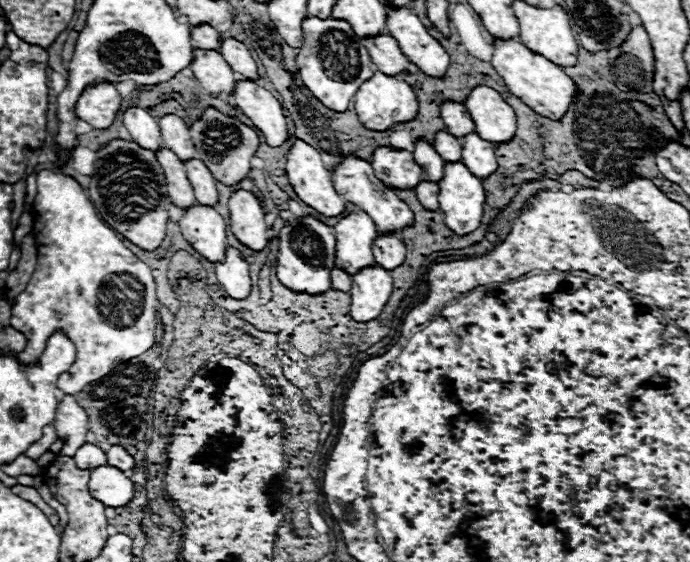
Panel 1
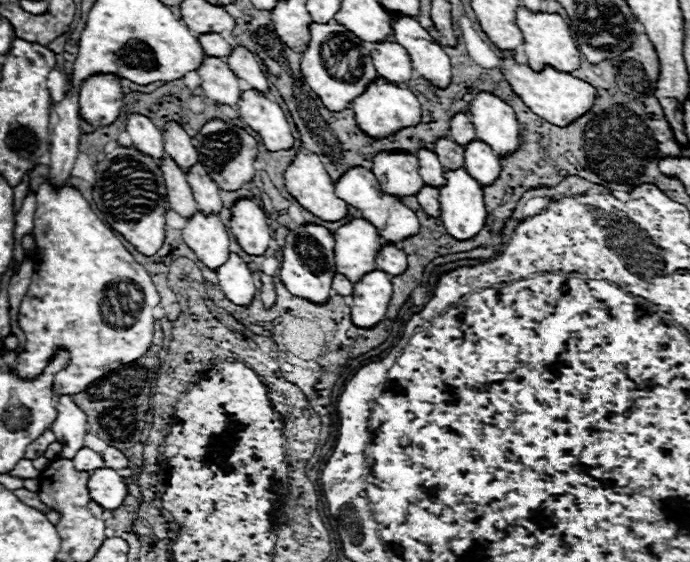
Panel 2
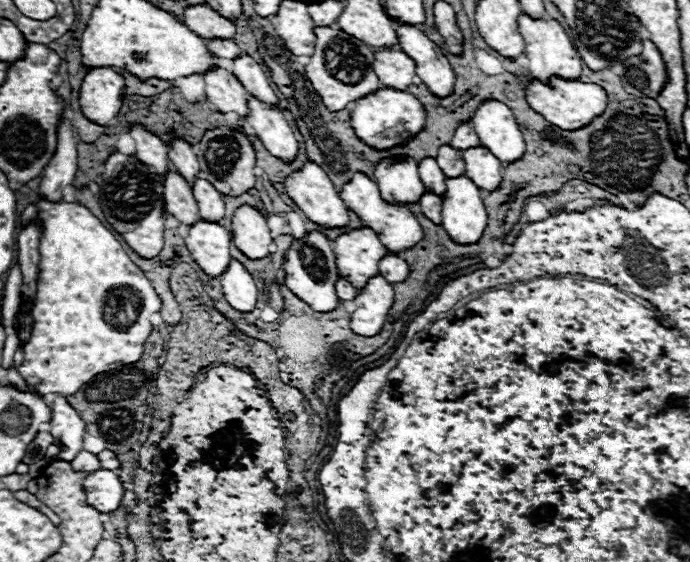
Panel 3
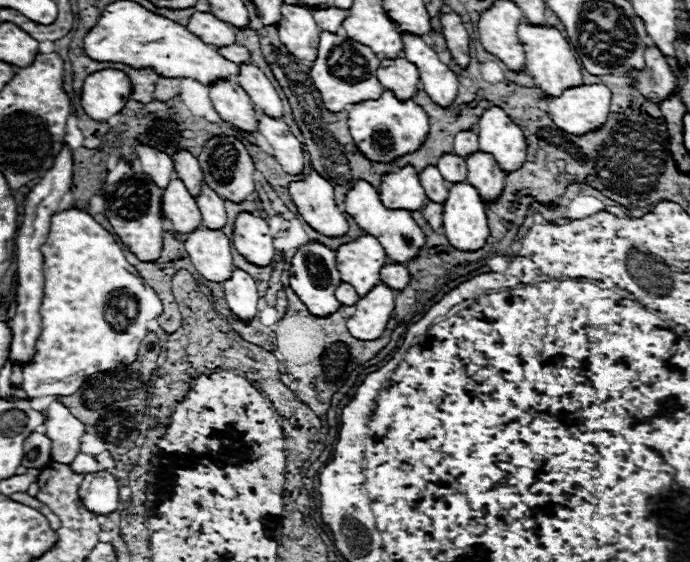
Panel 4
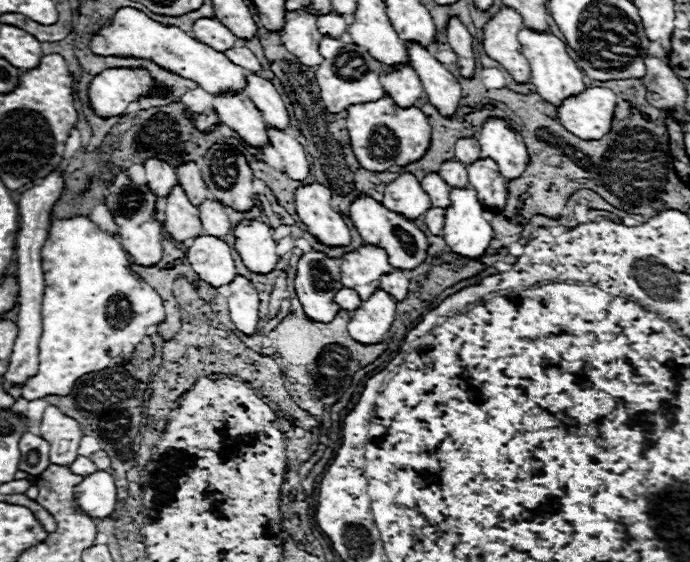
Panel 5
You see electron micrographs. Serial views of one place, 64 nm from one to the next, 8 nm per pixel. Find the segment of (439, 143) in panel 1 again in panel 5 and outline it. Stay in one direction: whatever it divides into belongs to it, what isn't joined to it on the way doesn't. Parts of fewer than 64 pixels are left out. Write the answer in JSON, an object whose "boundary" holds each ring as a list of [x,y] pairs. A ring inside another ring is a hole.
{"boundary":[[[446,160],[446,162],[442,162],[440,176],[444,176],[444,180],[452,188],[464,188],[464,186],[468,186],[466,166],[462,162],[458,162],[458,160]]]}

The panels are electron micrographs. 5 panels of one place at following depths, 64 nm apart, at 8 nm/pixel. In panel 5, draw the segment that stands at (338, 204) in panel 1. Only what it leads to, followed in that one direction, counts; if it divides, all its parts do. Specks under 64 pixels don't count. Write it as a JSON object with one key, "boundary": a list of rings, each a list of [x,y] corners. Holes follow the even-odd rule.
{"boundary":[[[318,182],[298,186],[294,192],[298,216],[308,232],[328,246],[346,246],[350,244],[350,230],[342,214],[330,206],[330,198],[332,190]]]}

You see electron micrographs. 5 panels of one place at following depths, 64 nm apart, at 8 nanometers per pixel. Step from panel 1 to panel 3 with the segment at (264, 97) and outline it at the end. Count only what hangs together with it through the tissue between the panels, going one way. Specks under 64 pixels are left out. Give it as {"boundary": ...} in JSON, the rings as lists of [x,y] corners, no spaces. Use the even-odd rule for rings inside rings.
{"boundary":[[[248,94],[248,114],[246,122],[254,128],[254,134],[264,142],[266,150],[278,158],[292,158],[298,152],[298,140],[292,128],[284,120],[282,110],[262,104],[258,98]]]}

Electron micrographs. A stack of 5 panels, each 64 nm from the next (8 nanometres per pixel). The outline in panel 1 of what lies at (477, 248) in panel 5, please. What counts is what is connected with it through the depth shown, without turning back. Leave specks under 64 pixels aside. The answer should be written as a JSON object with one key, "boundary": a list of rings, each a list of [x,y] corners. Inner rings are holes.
{"boundary":[[[444,162],[444,176],[438,182],[438,202],[448,228],[456,234],[474,232],[482,222],[484,188],[464,162]]]}

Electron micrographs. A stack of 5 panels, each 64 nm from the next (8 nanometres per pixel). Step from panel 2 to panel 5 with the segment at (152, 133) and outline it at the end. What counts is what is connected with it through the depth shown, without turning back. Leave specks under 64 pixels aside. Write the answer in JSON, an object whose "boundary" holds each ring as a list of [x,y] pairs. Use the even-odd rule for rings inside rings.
{"boundary":[[[148,158],[144,162],[144,168],[146,168],[146,178],[148,178],[150,188],[160,198],[168,196],[168,192],[172,190],[172,186],[178,182],[174,168],[166,160],[158,160],[158,158]]]}

